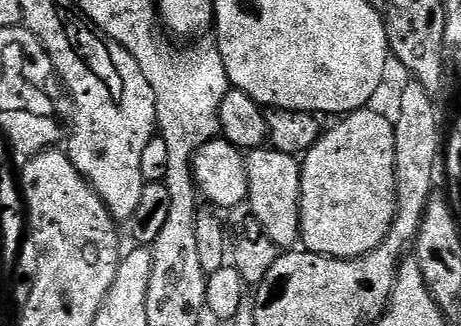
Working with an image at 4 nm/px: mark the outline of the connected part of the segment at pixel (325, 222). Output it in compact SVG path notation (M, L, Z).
M360 110L342 117L336 123L339 125L328 127L302 157L299 235L302 247L317 256L329 256L332 260L368 256L383 243L395 221L395 125L381 113L371 111Z

